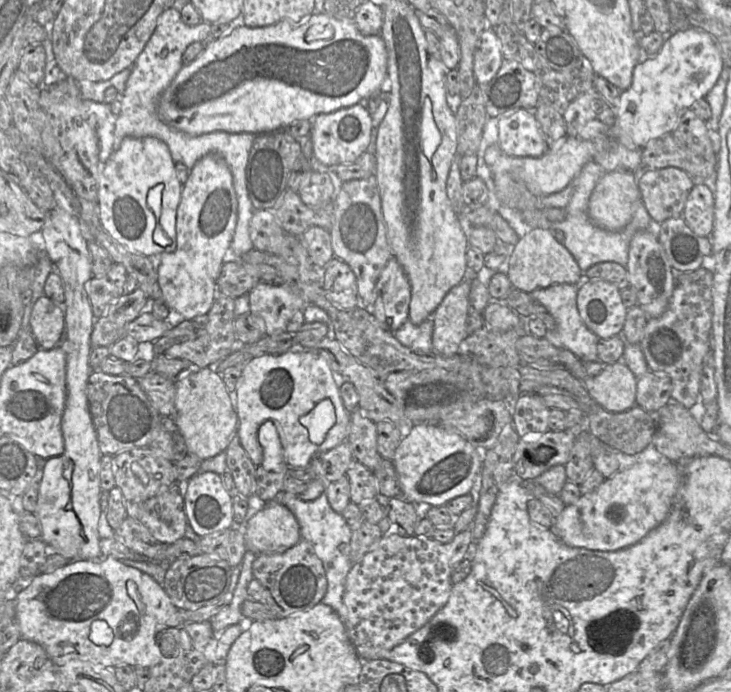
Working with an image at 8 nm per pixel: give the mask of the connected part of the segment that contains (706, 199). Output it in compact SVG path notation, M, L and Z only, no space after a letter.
M706 183L692 188L682 214L688 226L698 236L710 237L714 229L714 194Z

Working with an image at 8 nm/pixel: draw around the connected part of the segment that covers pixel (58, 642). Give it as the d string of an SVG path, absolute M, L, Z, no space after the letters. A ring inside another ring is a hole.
M99 556L96 559L69 560L51 573L35 575L25 589L16 595L16 621L23 639L33 641L44 648L50 661L64 665L69 661L99 663L106 668L130 665L150 668L162 660L162 652L157 634L167 628L178 627L185 623L179 609L173 605L162 585L150 575L123 564L113 556ZM95 620L107 622L113 632L109 646L98 646L90 638L90 626Z

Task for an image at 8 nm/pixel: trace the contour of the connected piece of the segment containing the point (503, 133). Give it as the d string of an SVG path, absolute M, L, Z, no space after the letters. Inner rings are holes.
M517 109L498 118L500 150L515 157L540 157L549 148L533 111Z

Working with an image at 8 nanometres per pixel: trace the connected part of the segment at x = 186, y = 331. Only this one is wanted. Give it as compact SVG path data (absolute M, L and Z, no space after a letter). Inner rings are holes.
M207 315L197 316L193 319L184 320L172 327L154 343L155 354L164 354L165 351L175 344L193 341L205 332L208 321Z

